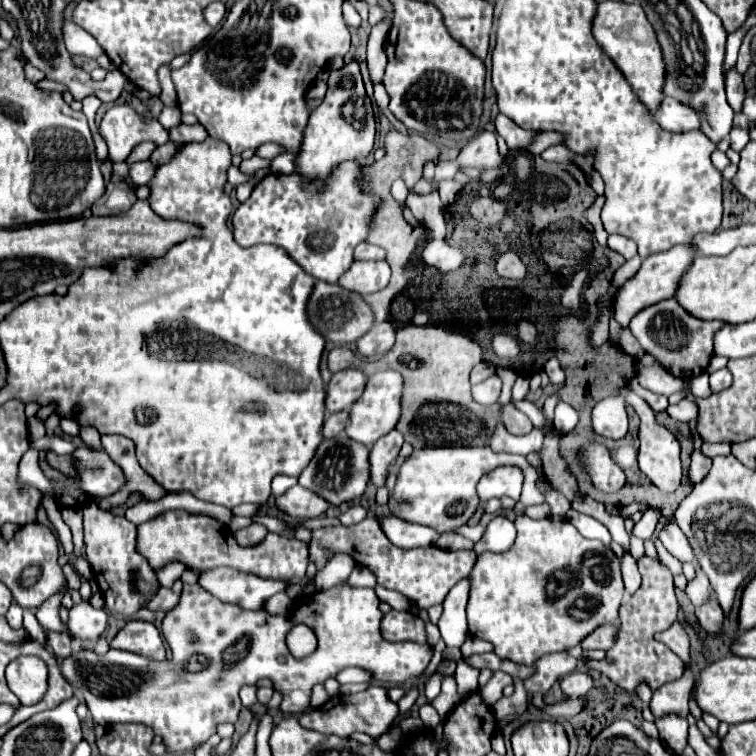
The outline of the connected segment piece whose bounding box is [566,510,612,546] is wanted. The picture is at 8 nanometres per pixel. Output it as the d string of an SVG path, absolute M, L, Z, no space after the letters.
M570 510L570 512L566 514L566 518L570 520L570 524L576 526L576 530L578 530L582 536L586 536L586 538L594 538L594 540L600 540L604 546L610 546L612 536L610 536L608 528L606 528L604 524L600 524L598 520L590 518L590 516L584 516L584 514L576 512L576 510Z

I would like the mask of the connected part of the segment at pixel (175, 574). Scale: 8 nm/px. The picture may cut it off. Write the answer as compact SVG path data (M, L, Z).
M172 562L172 564L164 566L162 570L158 570L156 574L158 574L160 584L162 584L162 586L166 586L166 588L170 588L170 586L180 578L180 574L182 574L182 572L184 572L184 566L182 566L182 564L178 564L178 562Z

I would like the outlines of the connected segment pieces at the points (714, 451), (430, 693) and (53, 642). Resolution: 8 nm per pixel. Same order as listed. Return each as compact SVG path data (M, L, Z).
M704 442L702 444L702 452L710 458L714 456L720 456L720 454L730 454L730 444L724 444L724 442Z
M434 672L428 678L428 682L426 682L426 698L428 700L434 700L440 694L440 682L442 682L442 674L440 672Z
M48 632L48 646L50 650L60 656L60 658L68 658L72 654L72 644L70 644L70 636L68 634L58 634L58 632Z

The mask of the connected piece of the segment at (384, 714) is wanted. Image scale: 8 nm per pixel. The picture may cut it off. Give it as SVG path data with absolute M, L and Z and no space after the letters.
M370 686L370 688L366 688L364 692L358 692L358 694L332 696L320 708L306 710L298 718L300 718L300 724L304 728L312 728L312 730L322 732L322 734L336 734L336 736L348 738L356 732L364 732L364 734L370 734L372 738L380 738L382 734L386 734L392 728L394 720L398 718L398 706L394 702L390 702L386 688Z

